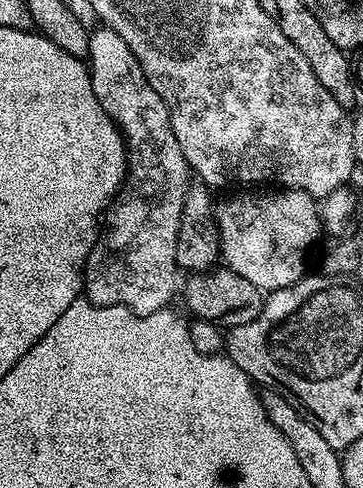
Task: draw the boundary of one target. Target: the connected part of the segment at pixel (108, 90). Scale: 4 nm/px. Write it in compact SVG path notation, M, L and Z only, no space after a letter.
M95 26L90 31L88 66L92 89L100 105L118 124L118 130L126 140L128 175L132 182L123 186L116 202L109 208L104 230L92 253L86 258L84 295L96 307L128 307L138 315L156 313L163 310L169 304L166 302L176 295L174 282L179 275L176 241L180 231L180 217L184 213L184 201L192 182L192 172L184 149L180 149L180 141L176 141L168 105L164 105L160 93L152 89L148 77L144 77L144 69L140 69L140 61L136 61L132 49L128 49L124 37L120 37L120 33L108 26Z

